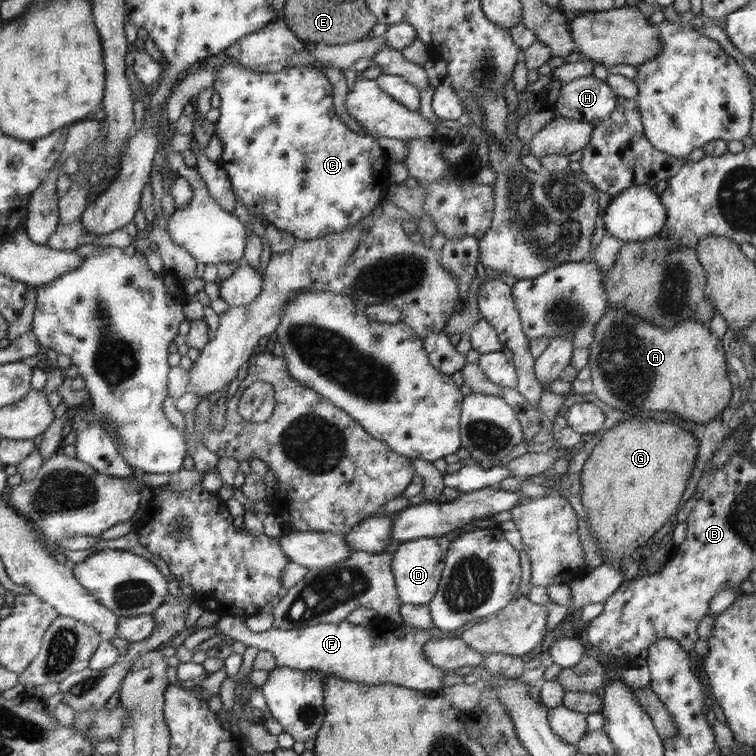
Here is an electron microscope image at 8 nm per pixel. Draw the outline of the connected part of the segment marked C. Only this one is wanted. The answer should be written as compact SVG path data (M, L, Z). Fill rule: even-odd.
M226 62L217 66L212 89L220 97L220 117L215 122L215 136L222 142L223 154L218 162L219 166L226 172L232 191L240 204L248 209L250 216L268 221L270 225L293 234L297 239L318 239L334 232L356 226L360 220L372 216L372 210L385 200L390 189L390 178L386 172L386 154L379 142L372 136L363 135L362 132L352 132L334 112L332 104L332 84L324 76L324 72L312 66L292 67L290 69L274 68L270 73L255 72L246 68L238 62Z

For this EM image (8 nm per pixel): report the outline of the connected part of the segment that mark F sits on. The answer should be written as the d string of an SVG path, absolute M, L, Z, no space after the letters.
M222 616L218 622L214 623L214 628L219 629L222 635L229 636L234 641L243 643L247 648L254 647L258 648L258 650L270 652L276 658L277 667L320 671L321 673L326 673L326 675L339 676L344 681L363 683L364 685L394 684L415 689L416 691L440 692L442 690L442 674L451 672L438 669L432 665L431 660L427 657L427 650L425 650L427 644L431 643L432 640L442 640L442 632L436 639L432 632L425 632L425 630L421 629L402 630L404 636L398 636L396 634L396 626L390 626L392 636L374 636L376 638L374 640L372 636L364 634L372 626L360 627L343 621L338 624L309 625L308 627L288 631L271 629L262 633L251 632L247 628L244 618L238 616Z

